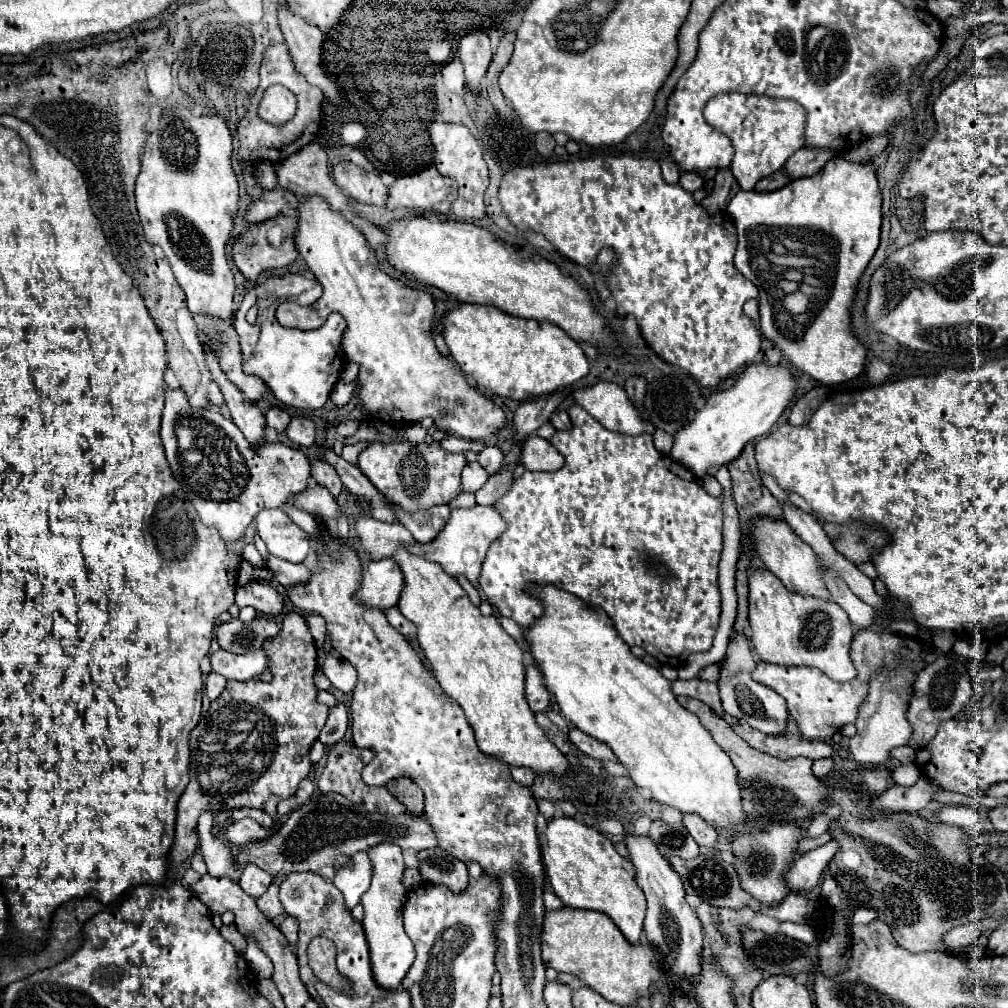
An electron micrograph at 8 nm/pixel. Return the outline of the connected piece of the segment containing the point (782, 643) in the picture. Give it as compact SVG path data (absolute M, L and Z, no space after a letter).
M765 568L749 572L749 626L753 652L761 662L819 668L835 682L853 680L857 674L849 658L853 626L847 614L835 602L789 592Z

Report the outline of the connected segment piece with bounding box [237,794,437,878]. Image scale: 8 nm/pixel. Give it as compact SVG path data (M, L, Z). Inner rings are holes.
M323 794L313 796L307 804L291 812L279 826L279 830L261 842L251 842L241 848L237 854L237 864L243 868L247 862L257 864L271 876L287 876L291 872L317 872L321 876L333 876L333 862L335 856L353 856L355 852L371 850L375 844L391 842L399 848L407 850L427 850L437 846L437 838L425 818L411 818L411 816L373 816L359 806L351 804L341 794Z

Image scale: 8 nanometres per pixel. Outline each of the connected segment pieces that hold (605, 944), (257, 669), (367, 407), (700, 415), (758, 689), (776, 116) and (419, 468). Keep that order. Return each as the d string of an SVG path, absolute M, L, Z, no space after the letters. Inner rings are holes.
M561 908L547 912L543 922L543 962L557 972L567 972L583 980L605 1000L631 1006L639 998L651 998L651 984L663 982L663 964L655 964L651 944L631 944L609 916L591 910Z
M263 646L245 654L217 650L215 654L211 654L211 668L227 680L251 680L269 670L267 650Z
M311 196L299 206L299 230L295 234L295 244L309 270L321 282L323 296L313 306L298 306L290 302L279 304L277 320L289 328L313 330L323 326L327 316L333 312L339 312L345 318L347 328L343 332L341 346L347 360L359 364L357 398L367 418L377 420L379 412L387 412L393 422L411 424L431 416L439 432L455 434L465 440L487 440L507 426L505 412L467 382L463 370L455 364L453 358L447 358L437 350L431 334L431 324L435 318L433 296L427 290L409 288L401 280L385 274L379 268L379 260L369 248L365 236L347 218L333 212L323 198Z
M765 362L747 366L733 388L711 394L705 406L697 410L691 424L673 436L673 448L669 452L671 460L685 466L697 478L703 478L711 468L729 464L743 452L751 438L769 434L771 426L789 406L795 386L797 382L787 368L769 366Z
M737 632L735 636L731 636L729 640L729 648L725 658L721 660L721 676L719 676L719 694L721 694L721 704L723 710L735 718L743 718L747 720L753 728L757 728L759 732L765 734L783 734L785 730L785 722L787 722L787 704L785 700L771 688L757 684L751 676L751 672L755 670L755 656L751 652L749 646L749 638L743 632Z
M721 94L705 104L705 120L715 130L723 132L735 148L731 172L743 190L753 190L757 180L777 172L803 146L805 110L801 104L747 94Z
M397 438L389 444L373 442L359 454L357 462L369 482L389 498L391 504L399 504L399 508L407 508L407 512L419 512L423 508L435 508L455 500L461 494L461 472L465 464L463 454L447 454L441 446L431 446L431 442L411 446Z

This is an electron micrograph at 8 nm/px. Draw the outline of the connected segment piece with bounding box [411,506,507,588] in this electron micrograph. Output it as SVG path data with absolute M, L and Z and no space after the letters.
M475 506L471 510L457 508L451 512L447 526L441 530L441 534L431 544L415 544L411 552L417 556L423 556L425 560L441 564L445 572L451 576L465 576L475 588L479 588L477 578L481 572L481 564L485 560L487 548L505 530L507 530L507 524L503 524L503 518L499 516L499 510L495 506Z

